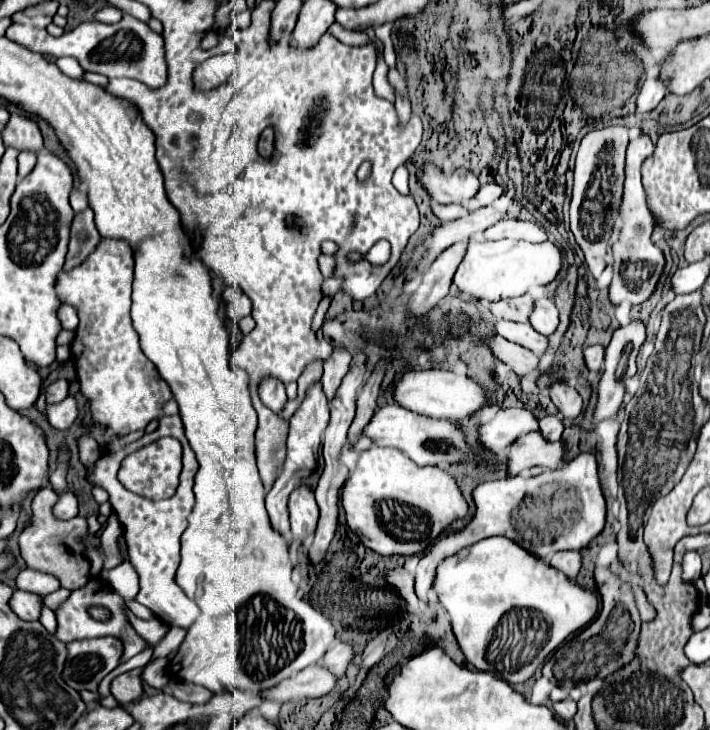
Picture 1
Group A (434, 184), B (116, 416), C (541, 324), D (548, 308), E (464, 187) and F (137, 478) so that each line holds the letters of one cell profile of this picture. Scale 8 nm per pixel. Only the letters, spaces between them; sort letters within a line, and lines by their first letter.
A E
B
C D
F

